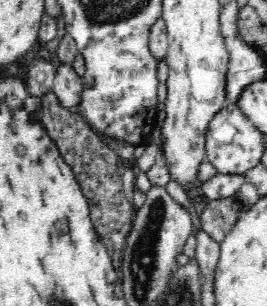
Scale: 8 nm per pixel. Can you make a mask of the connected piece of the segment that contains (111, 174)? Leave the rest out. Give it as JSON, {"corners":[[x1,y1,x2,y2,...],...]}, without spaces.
{"corners":[[52,90,39,97,42,102,40,119,74,172,78,186,89,203,90,218,100,242,107,248,109,257,119,263,127,235,132,230,135,207,126,198,122,177,117,173,117,151,105,144,75,109,61,105,59,97]]}

